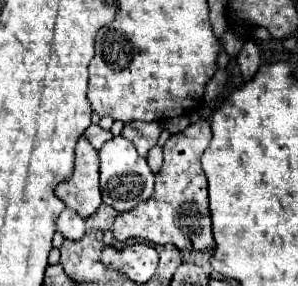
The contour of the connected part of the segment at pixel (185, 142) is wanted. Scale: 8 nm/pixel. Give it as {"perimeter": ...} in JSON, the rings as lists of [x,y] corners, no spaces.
{"perimeter":[[[203,119],[191,123],[185,131],[175,133],[167,139],[163,147],[163,167],[155,175],[155,191],[151,199],[139,203],[139,207],[119,213],[113,225],[113,235],[117,241],[127,241],[131,237],[151,241],[155,245],[175,245],[181,253],[185,251],[213,251],[213,231],[211,231],[211,211],[207,199],[207,177],[201,169],[201,155],[209,147],[211,127]]]}

